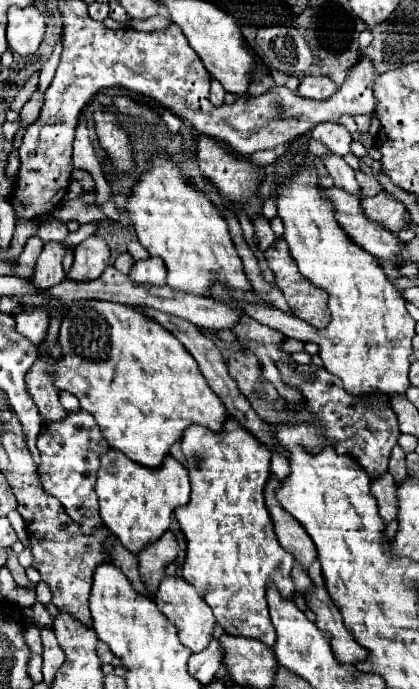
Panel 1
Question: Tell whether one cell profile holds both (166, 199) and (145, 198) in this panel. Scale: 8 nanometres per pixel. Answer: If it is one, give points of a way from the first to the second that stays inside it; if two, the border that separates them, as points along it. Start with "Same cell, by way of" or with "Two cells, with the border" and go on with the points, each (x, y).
Same cell, by way of (158, 209)

